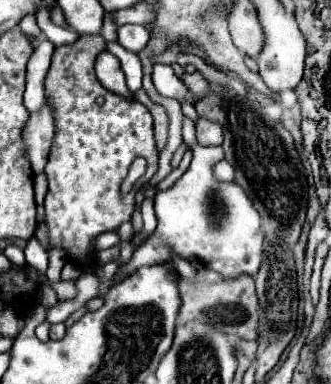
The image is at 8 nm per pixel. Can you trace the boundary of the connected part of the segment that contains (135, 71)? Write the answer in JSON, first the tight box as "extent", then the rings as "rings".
{"extent":[108,42,142,92],"rings":[[[112,42],[108,44],[108,52],[112,52],[114,56],[120,58],[122,62],[122,70],[126,74],[126,82],[128,82],[128,88],[132,92],[140,90],[142,88],[142,66],[140,66],[140,58],[138,54],[122,48],[118,42]]]}

